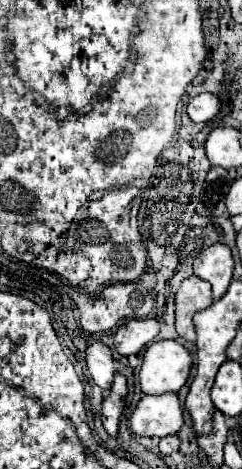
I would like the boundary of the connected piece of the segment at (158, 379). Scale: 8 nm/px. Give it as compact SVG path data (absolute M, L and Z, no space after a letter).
M175 340L153 342L143 354L141 390L143 394L179 392L187 384L191 368L193 358L183 344Z

